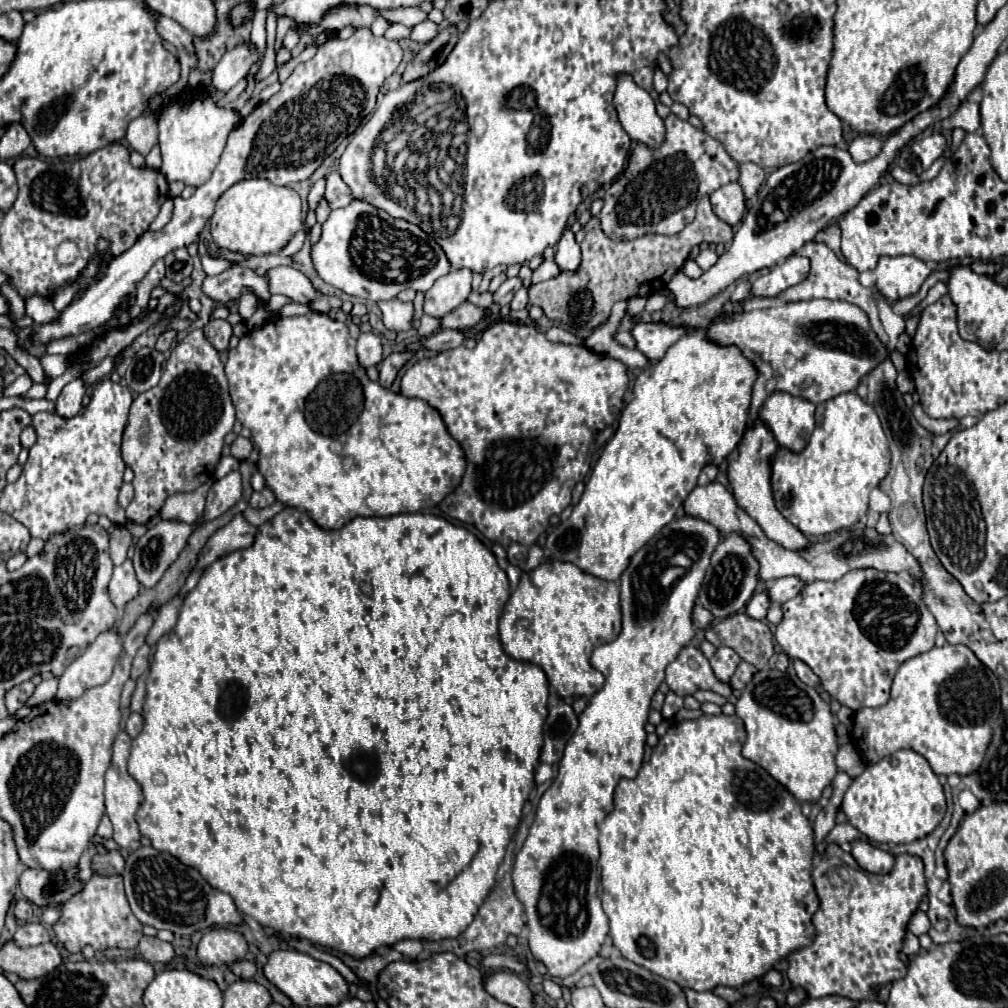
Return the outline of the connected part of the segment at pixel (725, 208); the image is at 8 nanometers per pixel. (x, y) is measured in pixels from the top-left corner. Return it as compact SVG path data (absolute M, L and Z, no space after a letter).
M728 183L710 195L714 213L728 225L736 227L746 213L746 199L738 183Z

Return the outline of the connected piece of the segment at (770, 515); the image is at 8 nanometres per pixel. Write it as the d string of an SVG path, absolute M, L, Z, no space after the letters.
M756 419L754 425L744 431L742 441L738 443L738 459L728 461L728 481L732 485L732 493L738 507L744 509L760 525L760 529L768 539L776 541L778 545L790 551L808 551L808 547L812 547L810 539L792 523L788 523L774 505L772 487L770 487L770 465L776 449L778 449L778 443L772 431L764 425L762 419Z

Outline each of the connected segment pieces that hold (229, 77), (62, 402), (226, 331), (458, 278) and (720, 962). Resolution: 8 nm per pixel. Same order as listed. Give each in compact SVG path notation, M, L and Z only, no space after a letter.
M236 45L234 49L226 51L226 55L220 59L220 63L214 67L212 85L216 91L226 93L232 89L242 77L248 75L250 67L256 63L256 49L254 45Z
M76 379L72 383L68 383L60 397L56 399L56 413L64 419L70 419L74 415L80 413L82 409L82 397L84 397L84 385L82 385L82 379Z
M210 319L210 323L204 327L204 335L218 351L224 351L232 337L232 325L226 319Z
M466 267L460 271L450 271L426 291L424 313L432 317L444 317L450 311L454 311L460 303L464 303L470 291L472 291L472 271L468 271Z
M702 715L696 721L674 723L668 733L652 749L652 757L644 763L634 779L622 779L614 789L614 809L598 823L600 841L600 905L610 919L610 937L618 951L636 965L648 971L676 981L680 987L690 987L694 991L712 991L716 985L740 987L754 979L766 975L780 959L786 955L812 945L816 929L812 925L812 915L820 907L812 883L812 859L814 859L814 831L808 817L802 815L796 797L786 791L776 779L768 777L760 765L742 757L742 745L746 741L744 723L740 717L732 715Z

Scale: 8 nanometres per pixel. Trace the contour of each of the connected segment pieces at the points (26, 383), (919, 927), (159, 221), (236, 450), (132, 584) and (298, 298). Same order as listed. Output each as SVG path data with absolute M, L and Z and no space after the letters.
M27 373L23 374L19 376L11 385L4 389L3 395L4 397L23 395L26 393L26 391L28 391L28 389L30 389L32 384L33 382L29 375Z
M918 909L918 911L912 915L908 929L910 929L912 933L928 933L928 929L930 929L928 915L926 915L924 911L920 911L920 909Z
M168 199L168 201L160 207L160 213L158 213L158 217L150 223L148 231L160 231L160 229L170 221L170 217L172 217L172 199Z
M238 435L230 449L232 449L232 457L236 457L236 459L242 461L242 459L246 459L246 457L250 455L250 451L252 451L252 441L250 441L250 439L244 439L242 435Z
M126 559L122 565L114 567L114 575L110 579L110 585L108 585L108 591L110 591L110 599L112 603L122 611L124 605L128 601L132 601L138 591L140 591L140 583L134 575L134 567L132 567L132 561Z
M274 267L266 271L266 279L268 279L268 291L272 291L272 295L280 293L294 299L296 303L310 303L320 295L312 287L310 279L292 267Z

